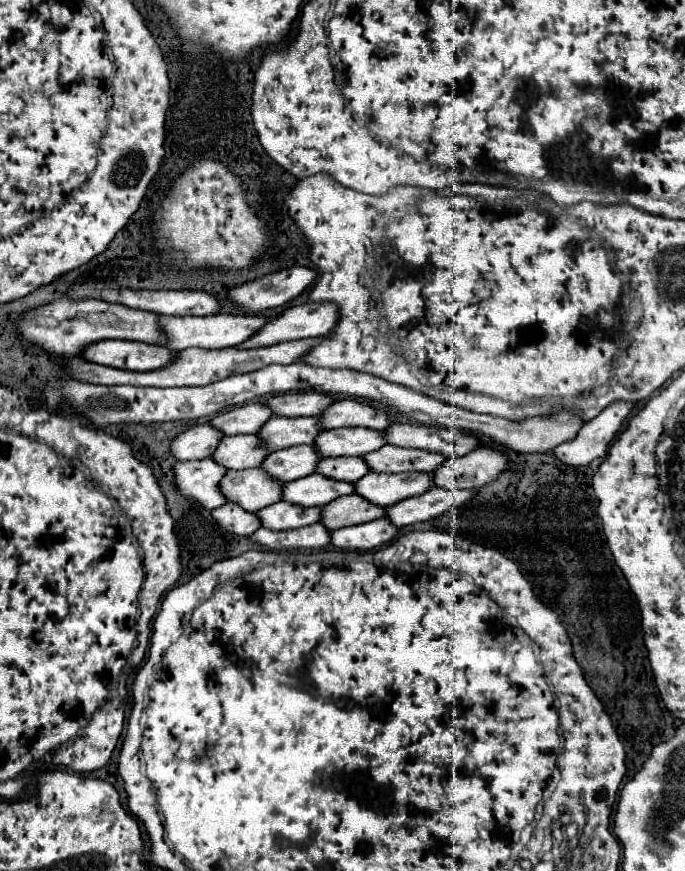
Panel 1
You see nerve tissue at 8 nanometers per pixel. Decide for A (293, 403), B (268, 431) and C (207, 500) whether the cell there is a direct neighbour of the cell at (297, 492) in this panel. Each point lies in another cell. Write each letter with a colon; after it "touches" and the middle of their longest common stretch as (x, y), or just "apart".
A: apart
B: apart
C: apart

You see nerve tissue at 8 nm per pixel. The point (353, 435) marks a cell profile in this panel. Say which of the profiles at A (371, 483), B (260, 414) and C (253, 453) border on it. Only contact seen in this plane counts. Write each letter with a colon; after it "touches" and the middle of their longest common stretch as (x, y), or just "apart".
A: apart
B: apart
C: apart

